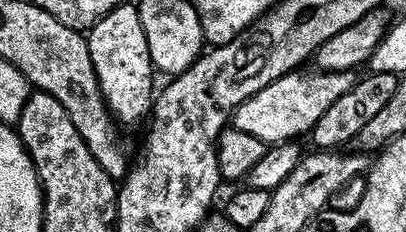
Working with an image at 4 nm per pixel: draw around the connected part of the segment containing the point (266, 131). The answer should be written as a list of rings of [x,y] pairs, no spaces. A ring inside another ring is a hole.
[[[293,71],[274,79],[270,87],[262,87],[246,103],[242,103],[232,114],[231,124],[238,131],[246,131],[246,135],[254,135],[254,139],[262,139],[266,143],[283,143],[299,138],[299,133],[311,134],[314,123],[338,99],[338,95],[346,95],[354,80],[351,72],[347,73],[302,73]]]

